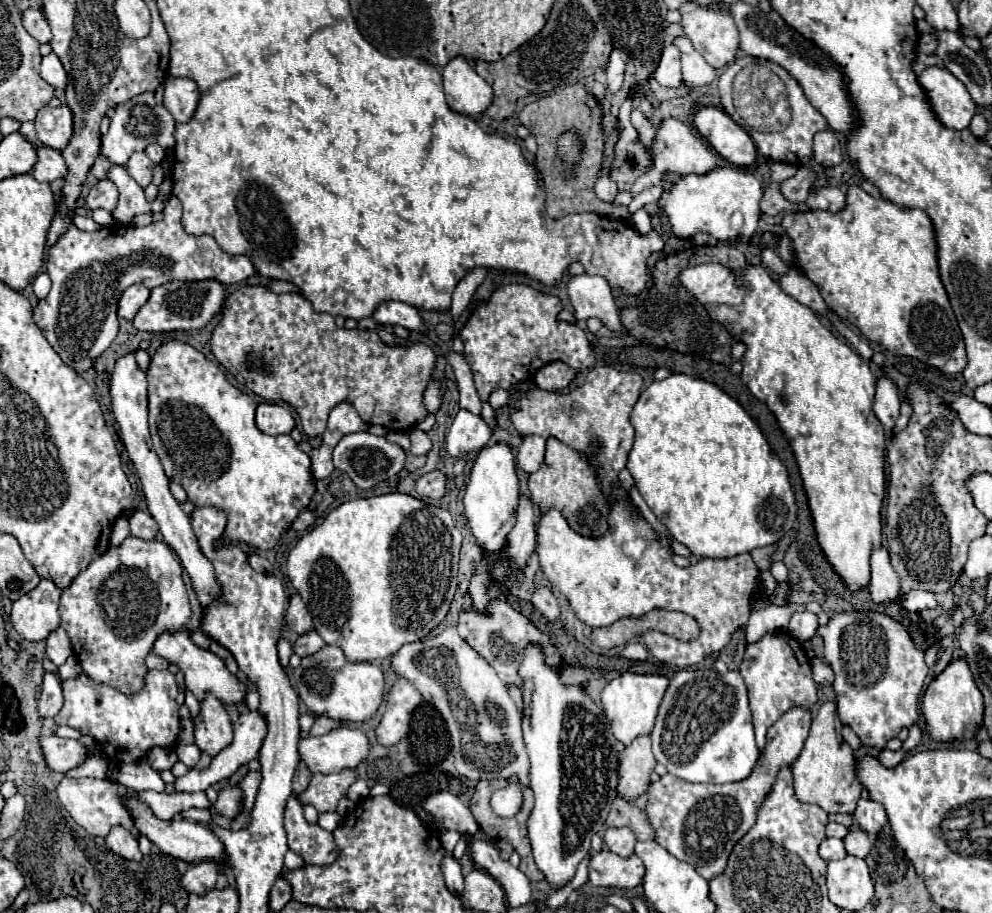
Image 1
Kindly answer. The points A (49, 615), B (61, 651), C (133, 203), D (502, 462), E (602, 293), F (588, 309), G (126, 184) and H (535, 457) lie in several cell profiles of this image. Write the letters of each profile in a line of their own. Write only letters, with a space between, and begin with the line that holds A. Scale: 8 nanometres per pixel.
A
B
C G
D
E F
H

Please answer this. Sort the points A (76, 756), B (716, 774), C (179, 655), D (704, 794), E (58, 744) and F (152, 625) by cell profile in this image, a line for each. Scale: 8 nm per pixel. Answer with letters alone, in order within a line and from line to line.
A E
B
C
D
F

